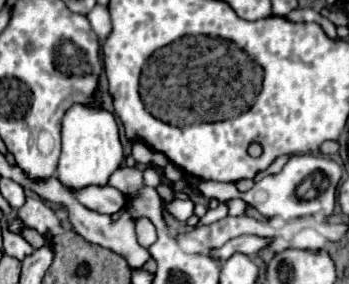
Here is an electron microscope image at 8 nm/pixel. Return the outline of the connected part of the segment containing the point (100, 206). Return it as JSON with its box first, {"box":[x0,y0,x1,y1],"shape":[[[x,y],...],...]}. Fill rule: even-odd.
{"box":[75,186,127,216],"shape":[[[89,186],[89,188],[77,190],[75,198],[85,208],[91,208],[91,210],[95,210],[99,214],[109,214],[109,216],[117,214],[127,204],[127,196],[123,192],[119,192],[117,188],[111,188],[111,186],[103,186],[103,188]]]}

